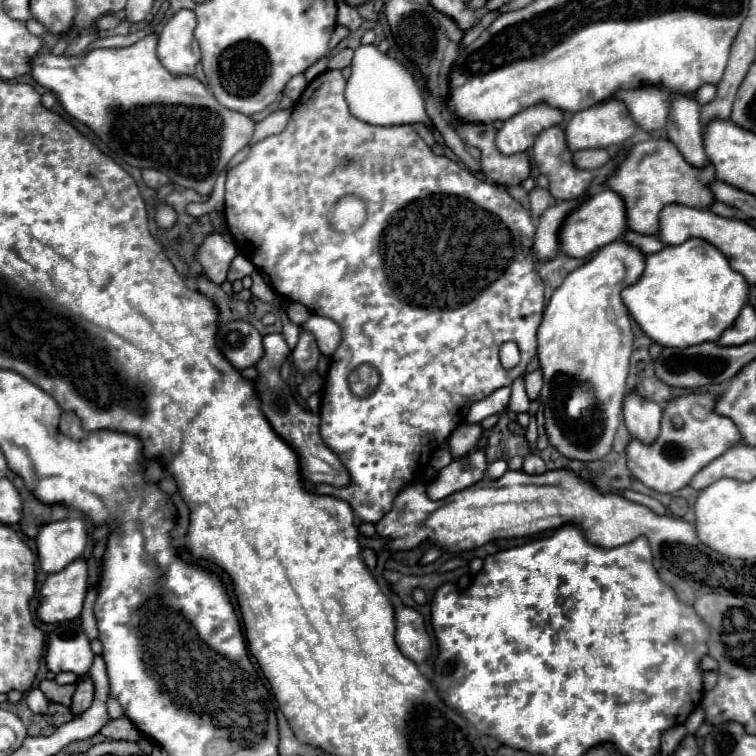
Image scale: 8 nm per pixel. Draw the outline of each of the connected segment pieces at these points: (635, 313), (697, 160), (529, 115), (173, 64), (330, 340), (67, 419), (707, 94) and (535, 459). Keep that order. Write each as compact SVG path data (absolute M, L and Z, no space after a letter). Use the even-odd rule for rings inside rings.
M690 238L678 246L664 246L660 252L648 254L644 264L646 268L642 276L622 290L622 302L642 332L660 346L688 348L688 344L716 342L720 334L732 326L746 304L748 284L744 276L732 272L732 268L728 268L728 260L724 260L724 254L702 238Z
M672 92L672 116L668 120L668 140L676 144L684 160L696 168L708 164L704 146L702 146L702 124L700 124L700 106L696 100L688 100L684 94Z
M536 104L508 118L496 134L496 148L504 156L526 152L532 140L544 130L562 120L562 110L548 104Z
M180 10L164 22L158 32L158 58L172 76L194 76L200 62L200 48L194 38L196 16L192 10Z
M312 314L310 320L306 324L300 326L302 330L310 330L320 346L320 352L324 356L332 356L334 350L340 346L340 340L342 340L342 330L340 326L326 318L326 316L318 316L318 314Z
M62 412L60 418L60 432L64 432L66 436L74 438L74 440L82 440L86 436L86 430L82 428L80 418L74 412Z
M704 84L704 88L700 88L700 90L696 92L698 104L708 104L708 102L712 102L714 98L716 98L716 86L714 86L714 84Z
M528 454L526 460L524 460L524 472L526 474L544 474L546 464L538 454Z

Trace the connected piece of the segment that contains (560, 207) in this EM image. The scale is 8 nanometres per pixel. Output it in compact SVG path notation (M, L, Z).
M570 200L568 204L558 202L556 206L550 206L538 220L536 236L534 236L534 254L536 256L556 256L558 252L558 228L564 222L564 216L576 208L576 204L582 200Z

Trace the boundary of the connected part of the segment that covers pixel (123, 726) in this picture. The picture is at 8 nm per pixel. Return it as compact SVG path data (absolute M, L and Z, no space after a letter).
M118 718L118 720L110 720L104 726L104 736L108 740L128 740L128 742L138 742L142 738L140 730L126 718Z

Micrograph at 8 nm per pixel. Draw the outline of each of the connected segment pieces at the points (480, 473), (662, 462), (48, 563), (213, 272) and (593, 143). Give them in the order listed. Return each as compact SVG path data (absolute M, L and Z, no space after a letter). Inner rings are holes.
M474 450L468 456L450 462L426 486L430 500L442 500L458 490L464 490L464 488L480 482L484 478L486 466L488 464L486 464L484 450Z
M710 392L684 394L668 400L662 412L658 438L652 444L644 444L632 438L626 446L626 464L632 476L656 492L670 494L688 486L692 476L704 468L704 464L710 464L716 456L722 456L728 448L738 444L742 440L740 430L728 416L714 412L714 404L716 396ZM694 406L704 406L704 420L694 416Z
M68 518L42 526L36 536L40 568L48 574L60 572L82 556L86 542L86 524L82 518Z
M212 234L204 240L204 244L198 248L196 258L204 268L204 276L214 280L216 284L222 284L226 280L230 262L236 256L236 246L222 234Z
M596 104L576 112L564 126L566 144L572 152L586 148L624 146L636 130L624 104Z

